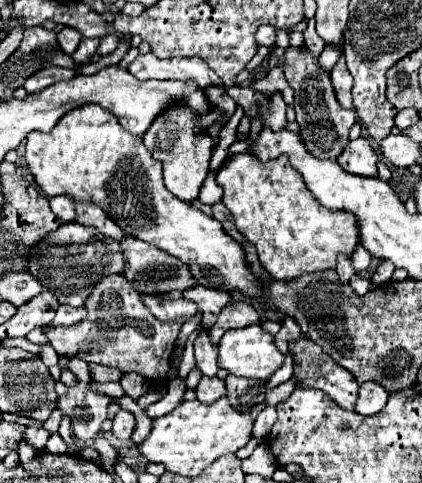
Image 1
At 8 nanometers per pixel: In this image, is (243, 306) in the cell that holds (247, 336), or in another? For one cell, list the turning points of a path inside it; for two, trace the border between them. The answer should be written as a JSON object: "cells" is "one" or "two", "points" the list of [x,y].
{"cells":"two","points":[[218,346],[220,339],[222,339],[224,333],[226,333],[228,329],[239,329],[242,327],[247,327],[252,323],[258,322]]}

